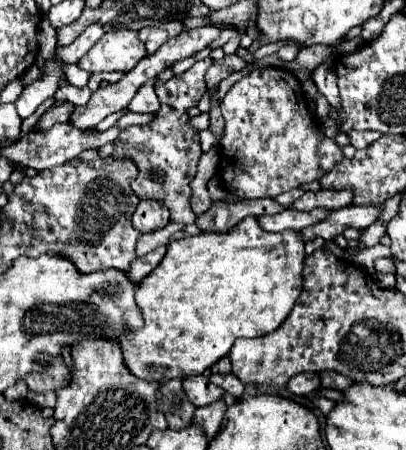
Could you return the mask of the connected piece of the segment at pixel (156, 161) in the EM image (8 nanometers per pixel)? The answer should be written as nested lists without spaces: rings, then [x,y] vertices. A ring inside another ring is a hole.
[[[210,58],[196,62],[184,74],[174,76],[168,82],[156,82],[156,94],[160,100],[160,110],[154,114],[154,120],[144,126],[130,126],[114,142],[114,158],[128,158],[138,166],[138,178],[132,182],[132,190],[140,200],[158,200],[170,210],[170,220],[178,224],[194,224],[196,214],[190,210],[190,182],[196,175],[196,166],[200,160],[200,134],[190,126],[188,108],[198,106],[202,94],[206,92],[204,74],[212,64]],[[180,136],[188,136],[188,146],[182,144]]]

